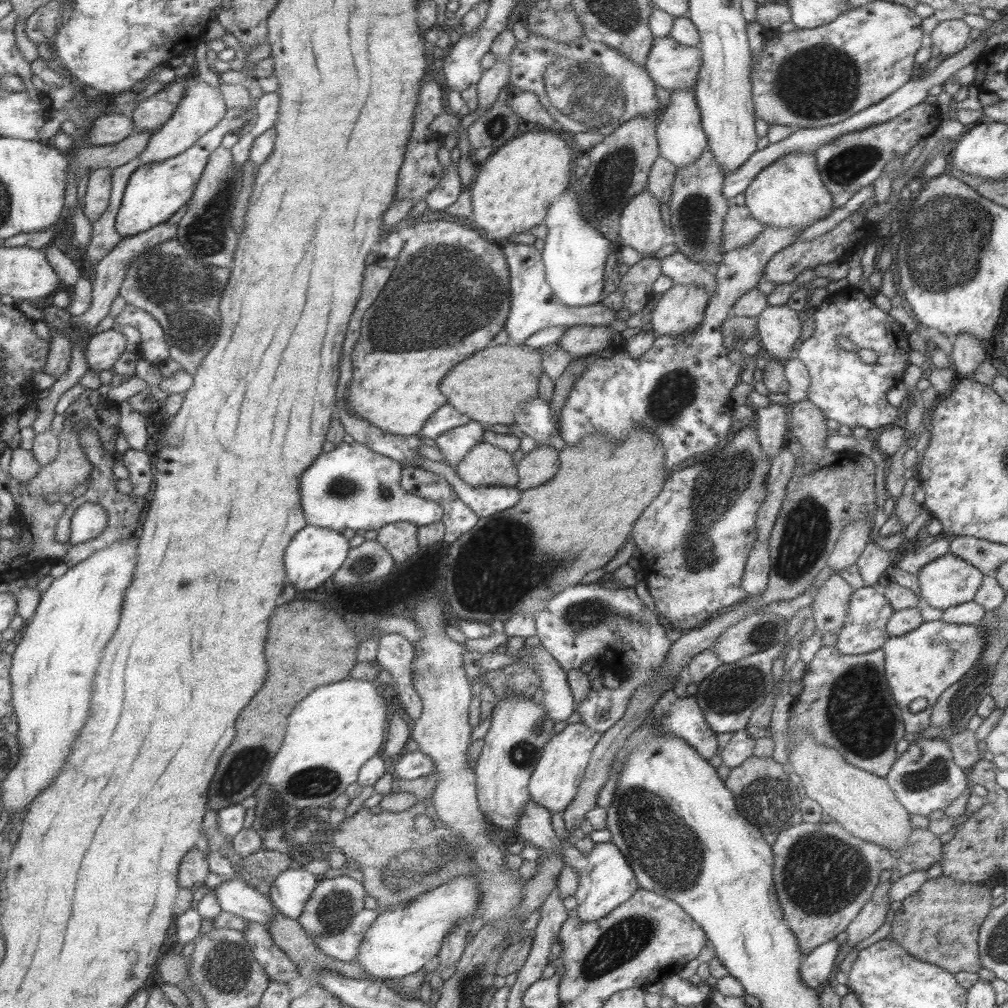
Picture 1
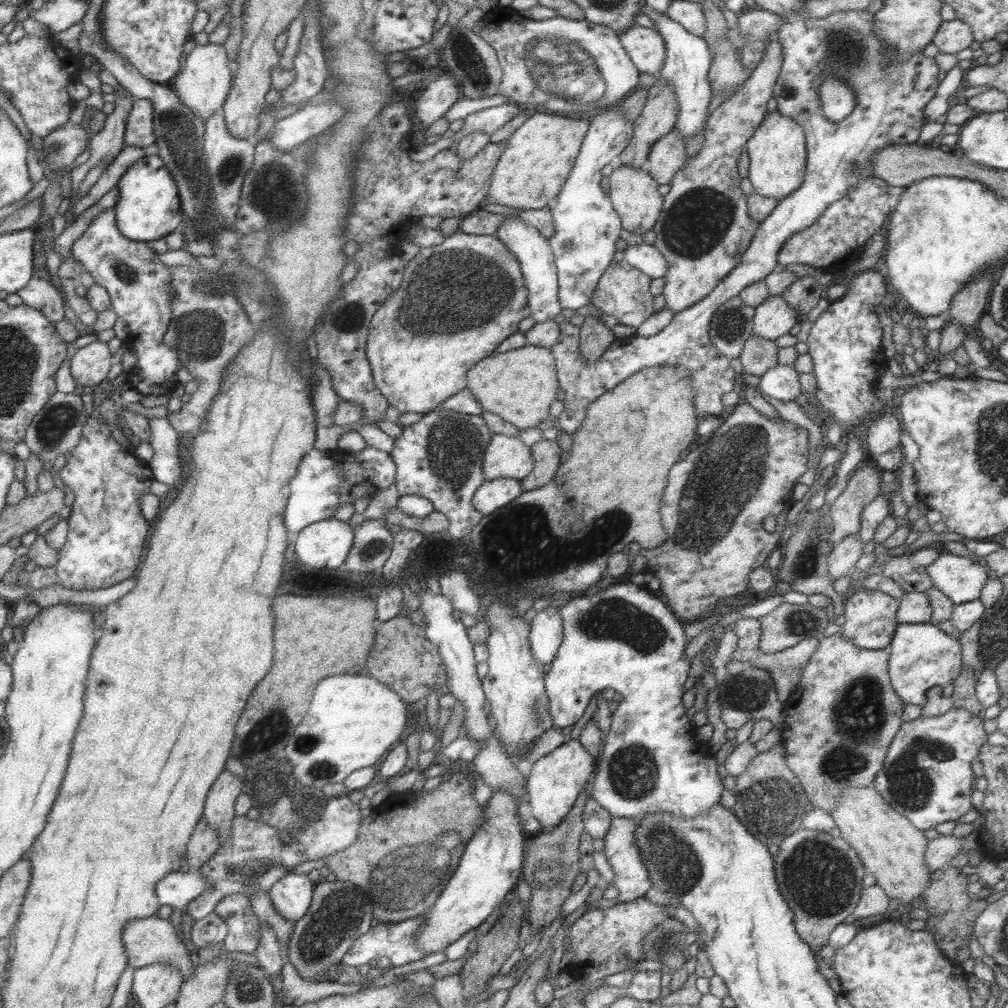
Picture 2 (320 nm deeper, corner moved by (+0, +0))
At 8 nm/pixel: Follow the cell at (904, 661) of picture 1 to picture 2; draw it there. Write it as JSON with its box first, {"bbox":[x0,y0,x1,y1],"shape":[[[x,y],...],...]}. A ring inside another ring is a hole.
{"bbox":[887,623,962,707],"shape":[[[897,623],[887,651],[888,678],[904,704],[923,707],[932,692],[945,697],[951,696],[952,685],[962,669],[961,647],[957,639],[943,633],[937,624]]]}

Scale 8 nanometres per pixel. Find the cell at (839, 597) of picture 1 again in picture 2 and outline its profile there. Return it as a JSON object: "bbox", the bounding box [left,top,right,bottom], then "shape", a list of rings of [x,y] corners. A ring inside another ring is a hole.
{"bbox":[828,536,863,581],"shape":[[[845,536],[845,539],[832,546],[828,554],[828,573],[834,581],[841,576],[849,575],[855,562],[862,553],[863,544],[858,536]]]}

